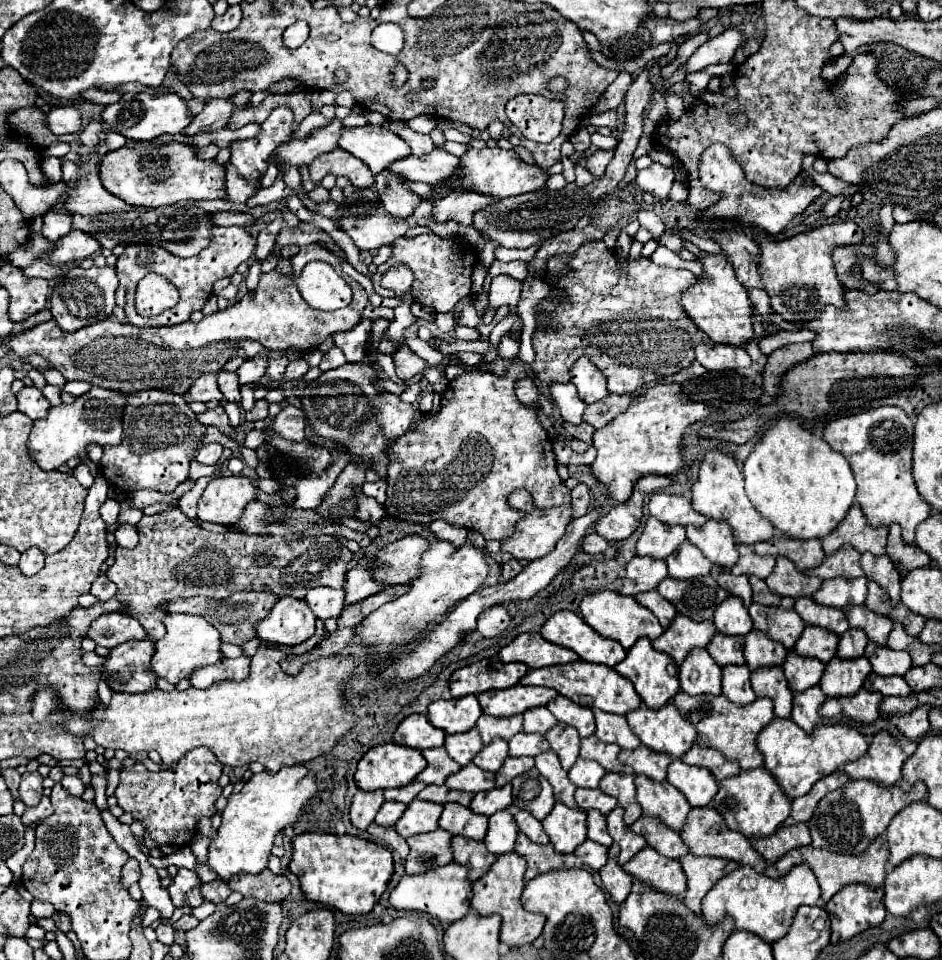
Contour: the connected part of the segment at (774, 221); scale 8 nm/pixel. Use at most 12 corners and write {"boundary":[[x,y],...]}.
{"boundary":[[711,145],[699,179],[721,197],[703,215],[777,235],[823,189],[751,185],[725,145]]}

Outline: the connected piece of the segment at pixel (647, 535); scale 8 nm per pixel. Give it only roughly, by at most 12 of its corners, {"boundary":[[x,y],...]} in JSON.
{"boundary":[[649,517],[637,555],[667,559],[685,541],[685,527]]}

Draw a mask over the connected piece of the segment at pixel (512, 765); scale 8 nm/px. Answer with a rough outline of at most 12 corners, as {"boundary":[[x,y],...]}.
{"boundary":[[507,757],[497,787],[535,765],[531,757]]}

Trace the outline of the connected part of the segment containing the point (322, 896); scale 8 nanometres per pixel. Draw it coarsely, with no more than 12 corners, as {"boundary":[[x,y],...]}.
{"boundary":[[355,835],[293,837],[309,901],[367,915],[393,877],[389,849]]}

